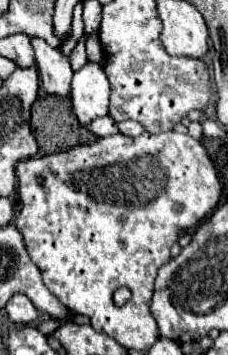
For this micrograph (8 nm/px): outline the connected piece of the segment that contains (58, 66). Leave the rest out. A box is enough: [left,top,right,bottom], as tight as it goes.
[30,37,74,95]

